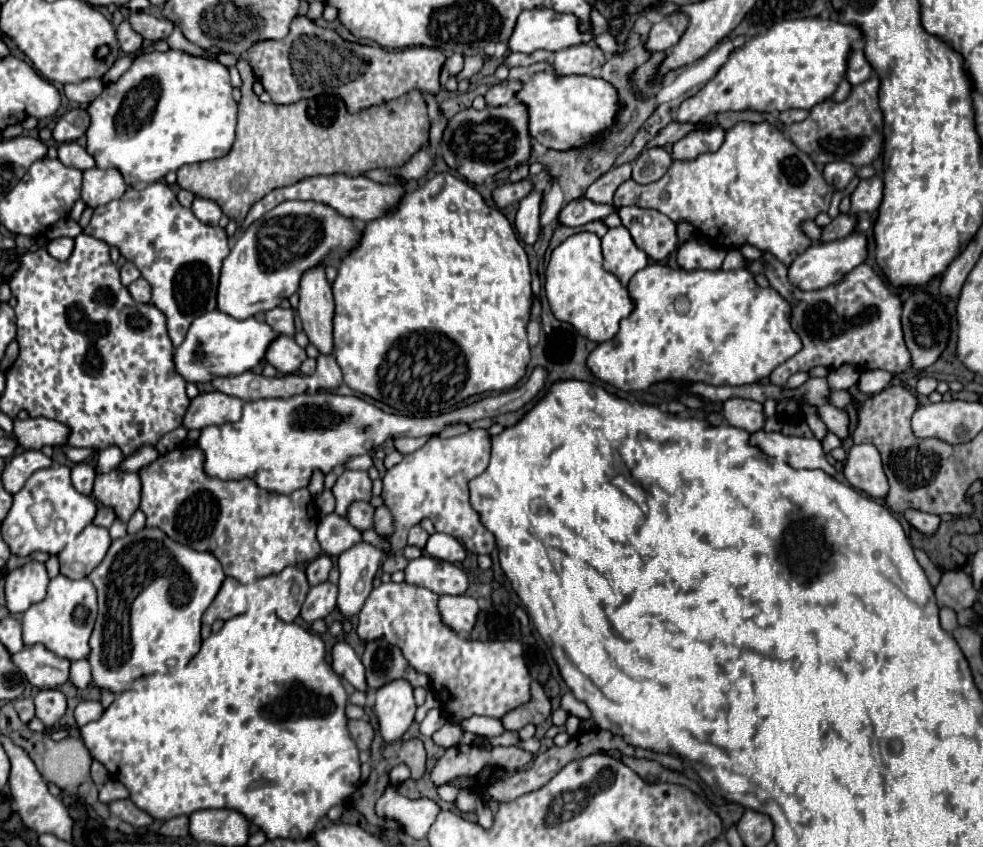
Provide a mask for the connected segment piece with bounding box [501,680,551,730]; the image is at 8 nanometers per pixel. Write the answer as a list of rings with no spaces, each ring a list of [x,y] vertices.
[[[533,680],[531,682],[531,698],[517,706],[515,710],[507,712],[501,718],[501,724],[505,730],[521,730],[525,724],[541,724],[543,720],[547,720],[551,716],[551,702],[543,692],[543,686]]]

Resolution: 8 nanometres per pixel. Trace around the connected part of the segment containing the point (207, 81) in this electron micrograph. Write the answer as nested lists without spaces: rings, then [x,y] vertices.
[[[181,50],[147,52],[117,82],[109,82],[101,96],[89,104],[91,126],[87,130],[87,152],[101,170],[117,168],[129,186],[159,182],[167,172],[179,170],[185,164],[221,158],[231,150],[235,140],[237,102],[231,90],[229,70],[219,62],[195,58]]]

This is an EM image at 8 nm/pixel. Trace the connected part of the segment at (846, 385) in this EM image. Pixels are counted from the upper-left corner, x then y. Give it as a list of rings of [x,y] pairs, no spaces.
[[[845,364],[845,366],[837,368],[837,370],[831,370],[827,380],[829,380],[829,388],[831,390],[849,390],[851,386],[857,384],[859,370],[849,366],[849,364]]]

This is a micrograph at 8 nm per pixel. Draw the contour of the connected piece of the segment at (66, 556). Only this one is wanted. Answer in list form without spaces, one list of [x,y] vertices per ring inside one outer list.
[[[89,524],[73,542],[65,546],[65,550],[59,552],[61,574],[73,580],[87,578],[89,572],[105,558],[109,544],[109,530],[103,526]]]

